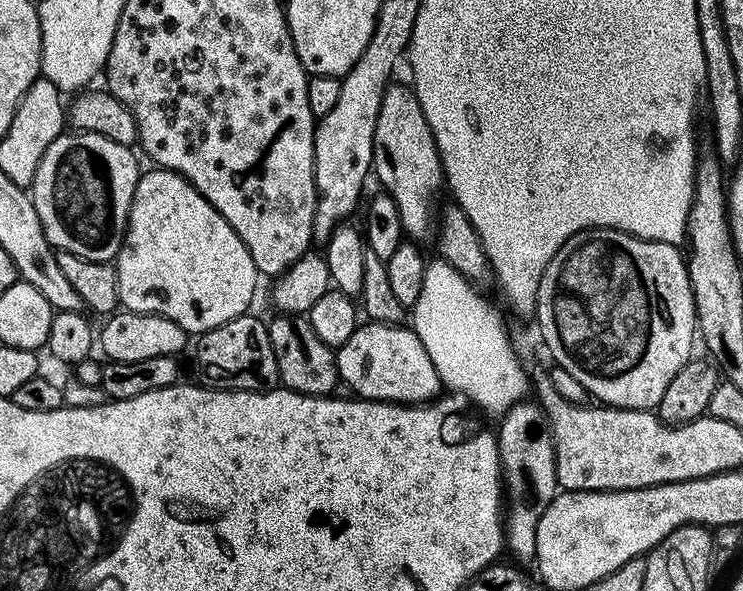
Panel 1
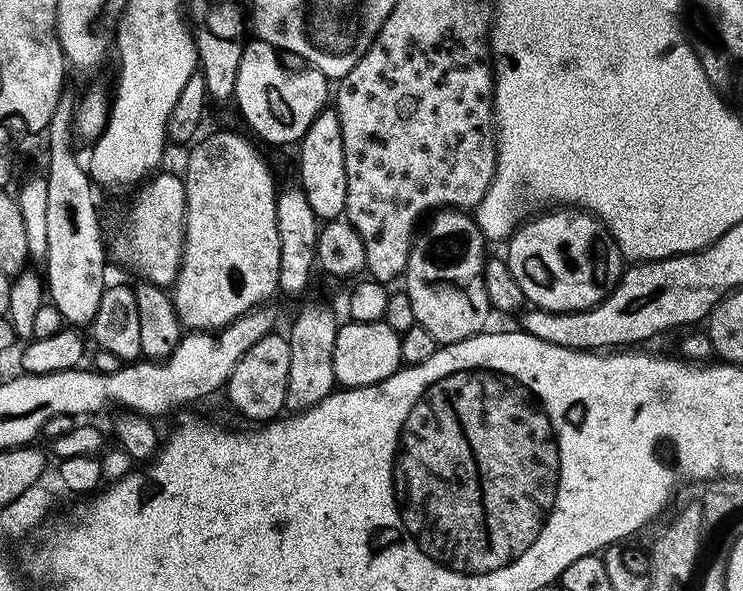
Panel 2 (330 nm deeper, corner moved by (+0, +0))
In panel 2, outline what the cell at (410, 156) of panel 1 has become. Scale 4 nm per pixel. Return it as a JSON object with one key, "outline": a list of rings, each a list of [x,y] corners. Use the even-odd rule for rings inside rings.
{"outline":[[[454,208],[436,210],[427,217],[427,220],[428,225],[425,228],[423,225],[415,233],[408,264],[404,267],[402,288],[410,298],[410,306],[414,306],[417,325],[425,328],[435,341],[443,346],[464,341],[489,327],[490,307],[483,284],[486,241],[475,219],[467,211]]]}

